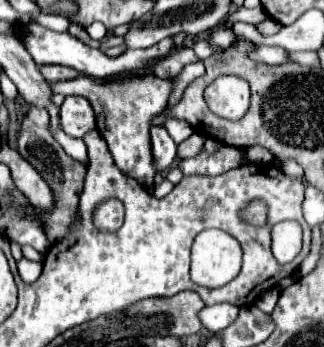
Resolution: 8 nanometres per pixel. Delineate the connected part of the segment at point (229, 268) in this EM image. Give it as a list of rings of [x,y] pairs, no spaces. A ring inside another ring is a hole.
[[[204,230],[192,244],[190,278],[200,286],[228,284],[242,266],[242,248],[224,230]]]

